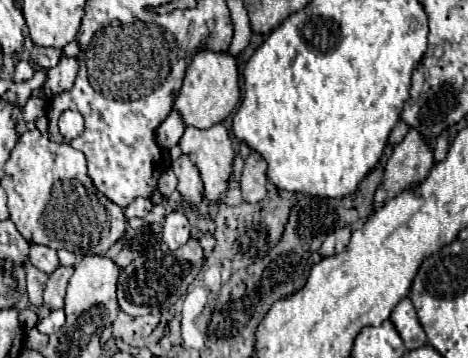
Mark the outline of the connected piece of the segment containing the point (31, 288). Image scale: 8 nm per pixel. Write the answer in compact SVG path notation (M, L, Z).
M26 264L24 270L26 270L26 280L28 280L28 298L30 298L30 304L38 308L38 306L42 306L42 290L46 286L48 274L40 272L32 264Z

